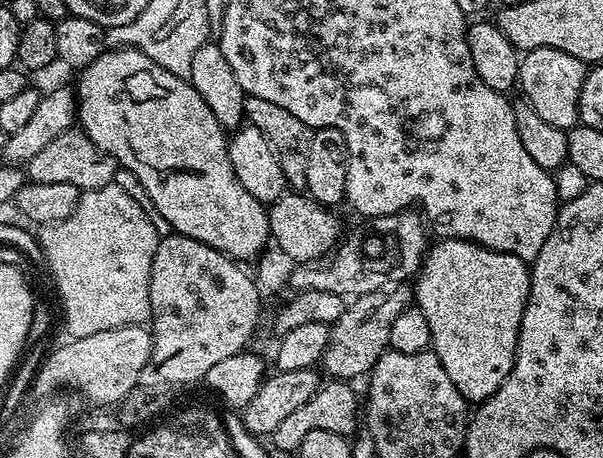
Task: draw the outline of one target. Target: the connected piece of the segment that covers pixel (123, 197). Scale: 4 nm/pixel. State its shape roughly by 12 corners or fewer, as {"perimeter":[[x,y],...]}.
{"perimeter":[[116,184],[40,249],[73,338],[151,318],[161,236]]}

